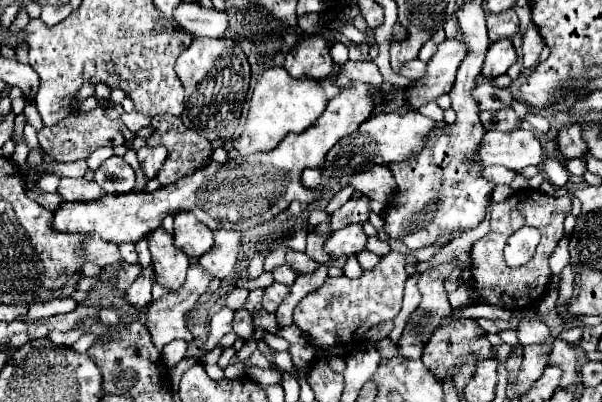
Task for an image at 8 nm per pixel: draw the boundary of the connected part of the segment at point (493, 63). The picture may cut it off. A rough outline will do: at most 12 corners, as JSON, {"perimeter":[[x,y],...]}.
{"perimeter":[[511,39],[489,45],[483,77],[497,77],[517,61]]}

